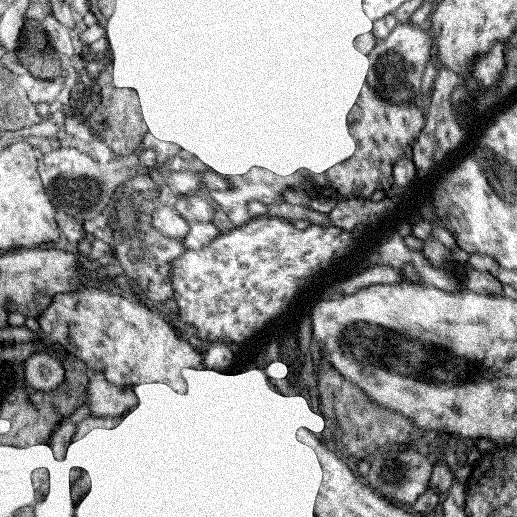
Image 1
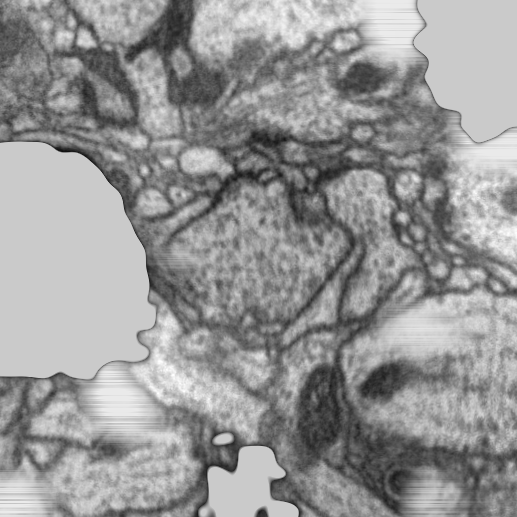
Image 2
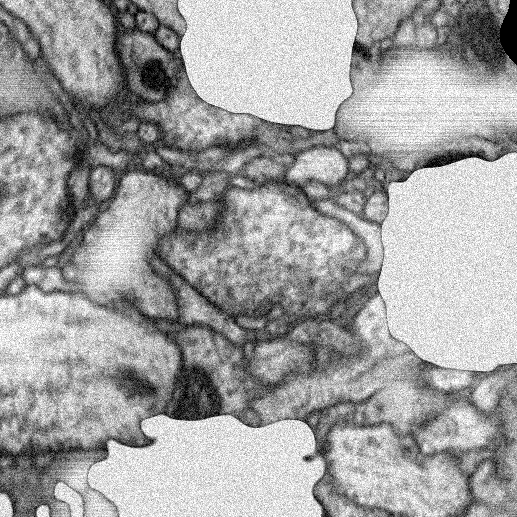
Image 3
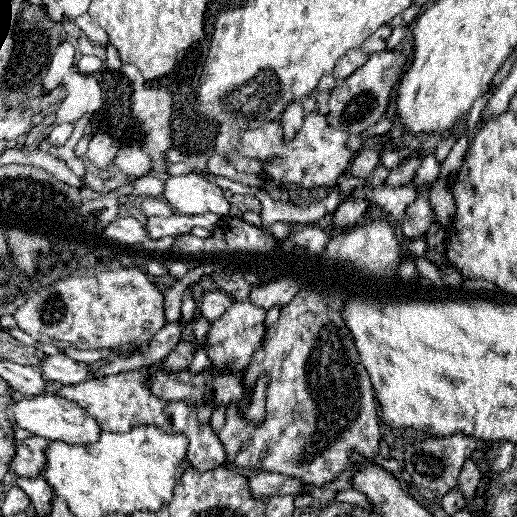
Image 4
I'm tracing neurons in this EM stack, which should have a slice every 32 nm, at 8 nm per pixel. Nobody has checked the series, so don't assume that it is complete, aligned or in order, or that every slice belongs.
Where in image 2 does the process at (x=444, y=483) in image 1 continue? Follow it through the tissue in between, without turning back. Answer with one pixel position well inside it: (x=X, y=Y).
(x=453, y=492)

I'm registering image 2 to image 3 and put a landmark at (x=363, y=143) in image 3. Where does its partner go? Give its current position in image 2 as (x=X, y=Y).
(x=154, y=140)

